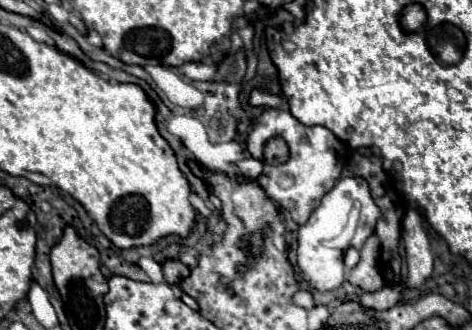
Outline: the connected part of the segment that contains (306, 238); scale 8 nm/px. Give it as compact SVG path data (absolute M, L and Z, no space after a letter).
M345 177L337 181L337 185L329 193L325 193L321 205L313 211L307 223L299 227L297 265L305 281L309 281L309 285L319 291L337 289L345 281L345 249L351 245L361 249L367 237L373 235L379 217L381 209L375 205L369 193L369 185L363 177Z

